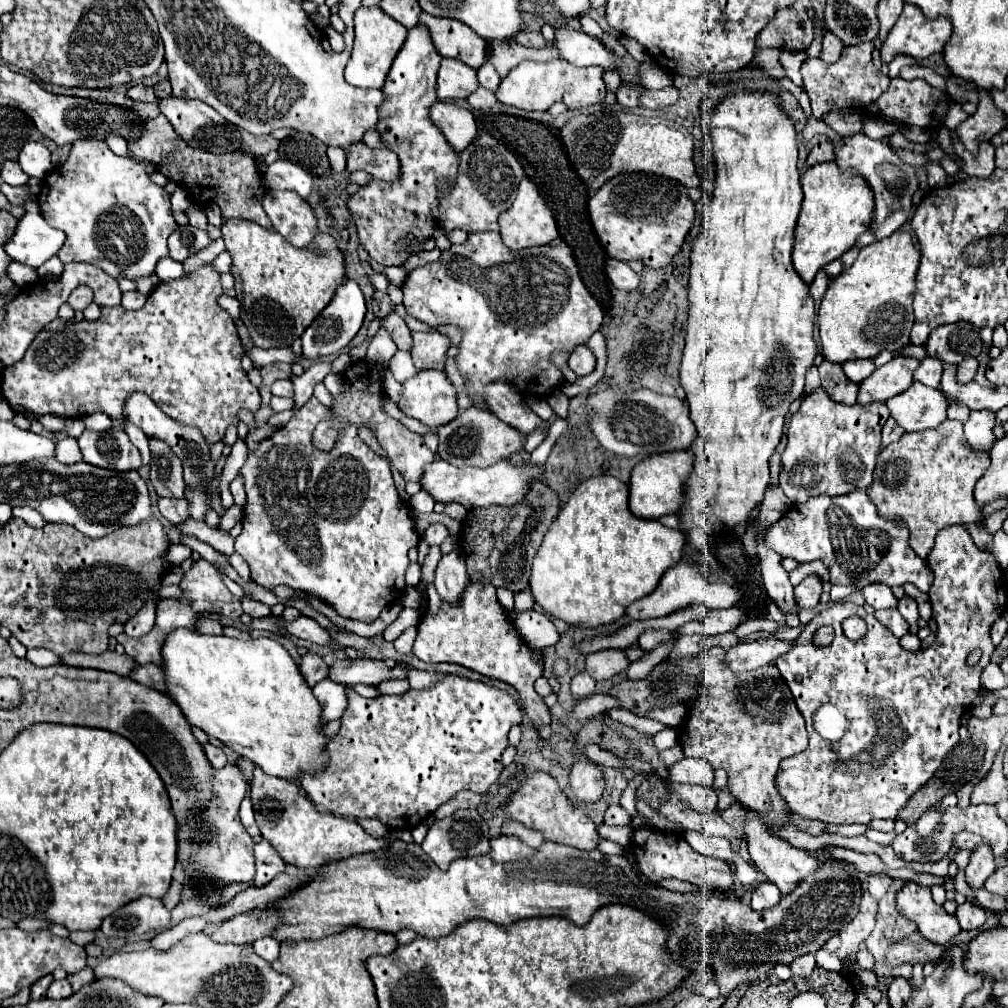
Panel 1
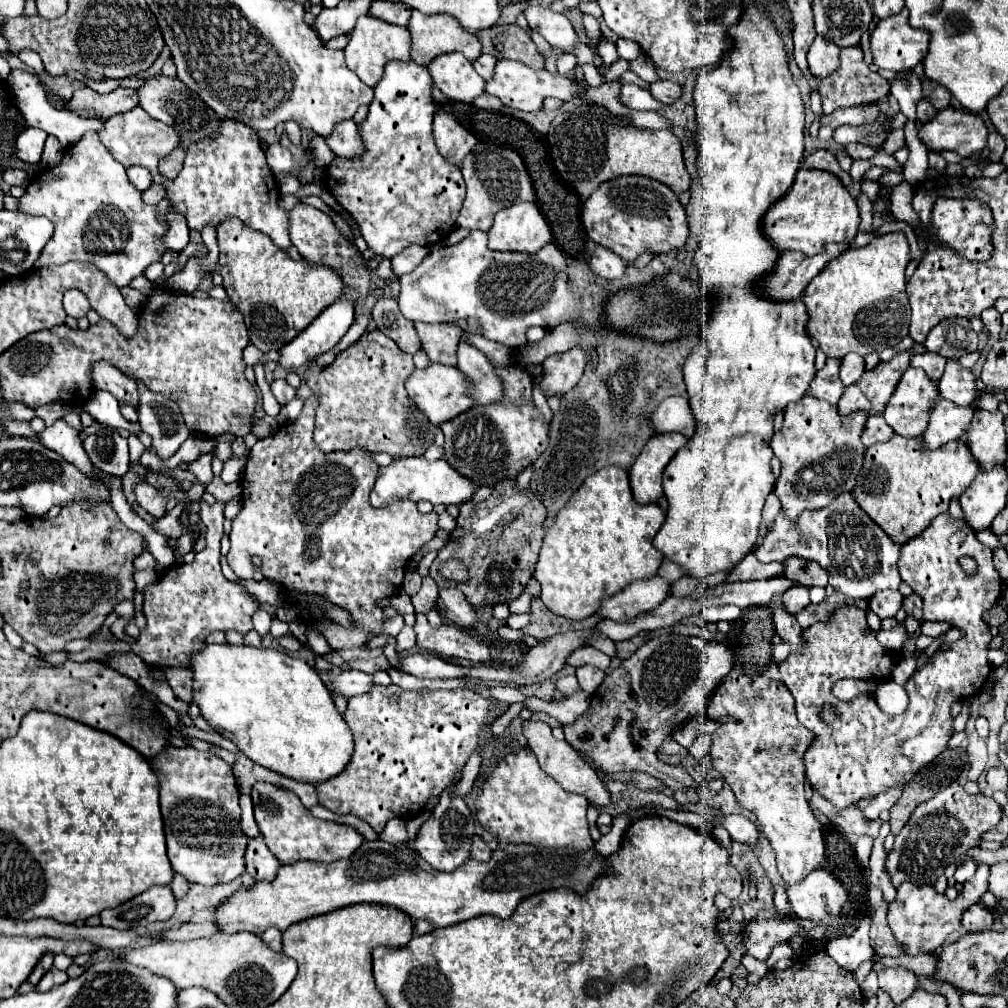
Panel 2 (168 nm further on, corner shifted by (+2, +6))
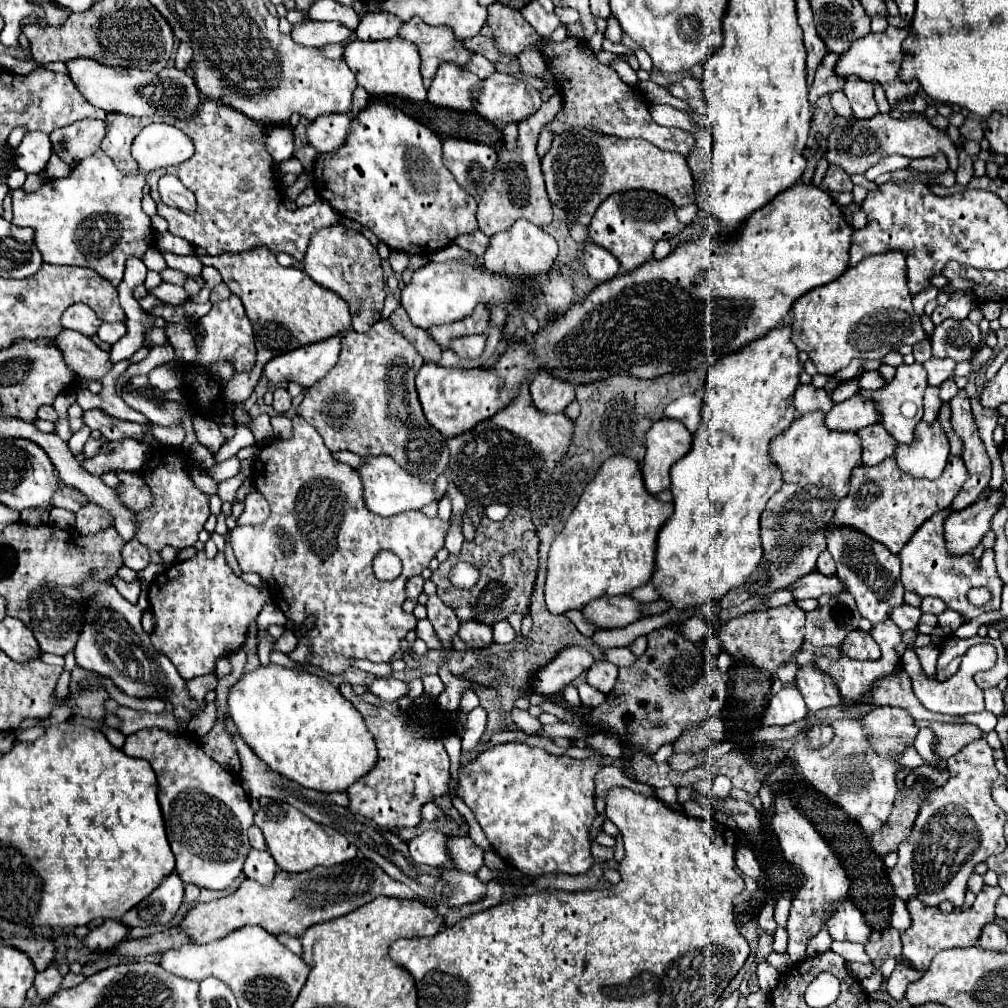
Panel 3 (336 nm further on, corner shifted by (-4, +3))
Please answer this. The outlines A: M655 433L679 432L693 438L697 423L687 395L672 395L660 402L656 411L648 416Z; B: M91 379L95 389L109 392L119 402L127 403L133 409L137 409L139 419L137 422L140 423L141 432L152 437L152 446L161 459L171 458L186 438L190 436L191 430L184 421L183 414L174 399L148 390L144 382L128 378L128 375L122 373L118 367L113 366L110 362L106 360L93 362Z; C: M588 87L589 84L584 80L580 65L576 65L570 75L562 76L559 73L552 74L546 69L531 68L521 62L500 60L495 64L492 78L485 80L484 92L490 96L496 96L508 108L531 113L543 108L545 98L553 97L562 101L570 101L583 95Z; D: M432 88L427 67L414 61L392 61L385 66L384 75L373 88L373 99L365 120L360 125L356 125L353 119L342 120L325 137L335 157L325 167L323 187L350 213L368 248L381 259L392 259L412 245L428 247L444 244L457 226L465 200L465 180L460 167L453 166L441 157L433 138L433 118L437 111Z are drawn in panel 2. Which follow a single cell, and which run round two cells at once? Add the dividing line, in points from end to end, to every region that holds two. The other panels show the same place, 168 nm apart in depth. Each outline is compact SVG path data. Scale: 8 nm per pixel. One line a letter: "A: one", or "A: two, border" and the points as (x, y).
A: one
B: two, border (135, 380), (138, 395), (136, 399), (137, 408)
C: one
D: two, border (357, 125), (357, 134), (363, 146), (363, 151), (354, 157), (335, 157)

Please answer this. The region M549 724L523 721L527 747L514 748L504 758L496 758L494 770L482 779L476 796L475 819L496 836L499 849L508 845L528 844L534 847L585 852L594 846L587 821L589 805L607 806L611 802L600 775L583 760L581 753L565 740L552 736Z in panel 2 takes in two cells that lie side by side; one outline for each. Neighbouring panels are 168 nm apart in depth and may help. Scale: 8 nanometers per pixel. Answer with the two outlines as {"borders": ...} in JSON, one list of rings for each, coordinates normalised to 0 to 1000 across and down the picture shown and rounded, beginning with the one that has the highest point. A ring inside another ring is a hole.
{"borders":[[[[532,714],[519,715],[518,724],[523,735],[523,741],[527,742],[535,759],[544,767],[550,775],[554,776],[562,786],[575,788],[588,800],[598,801],[606,796],[605,786],[601,783],[595,769],[578,754],[576,747],[567,742],[561,734],[554,734],[548,730],[545,718]]],[[[510,742],[500,752],[492,752],[490,764],[478,773],[472,790],[471,813],[492,829],[495,842],[504,838],[524,837],[530,840],[580,845],[589,839],[582,814],[584,795],[575,788],[562,786],[535,759],[527,742]]]]}

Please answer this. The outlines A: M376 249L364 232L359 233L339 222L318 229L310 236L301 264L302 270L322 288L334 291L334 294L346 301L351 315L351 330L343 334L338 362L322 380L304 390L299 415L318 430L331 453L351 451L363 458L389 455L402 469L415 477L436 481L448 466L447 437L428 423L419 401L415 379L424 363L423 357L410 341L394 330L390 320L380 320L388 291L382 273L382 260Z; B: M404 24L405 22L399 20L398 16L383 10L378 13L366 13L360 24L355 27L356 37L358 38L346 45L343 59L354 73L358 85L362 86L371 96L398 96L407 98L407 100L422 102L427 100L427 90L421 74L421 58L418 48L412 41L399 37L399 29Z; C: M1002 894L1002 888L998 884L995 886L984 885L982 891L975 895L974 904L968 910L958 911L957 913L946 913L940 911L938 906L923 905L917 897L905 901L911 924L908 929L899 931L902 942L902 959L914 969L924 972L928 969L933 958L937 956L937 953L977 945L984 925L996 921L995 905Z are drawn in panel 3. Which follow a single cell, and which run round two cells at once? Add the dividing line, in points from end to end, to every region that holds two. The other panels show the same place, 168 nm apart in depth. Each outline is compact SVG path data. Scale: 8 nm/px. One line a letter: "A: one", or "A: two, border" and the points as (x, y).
A: two, border (379, 320), (364, 332), (350, 330)
B: two, border (398, 36), (375, 40), (357, 38)
C: one

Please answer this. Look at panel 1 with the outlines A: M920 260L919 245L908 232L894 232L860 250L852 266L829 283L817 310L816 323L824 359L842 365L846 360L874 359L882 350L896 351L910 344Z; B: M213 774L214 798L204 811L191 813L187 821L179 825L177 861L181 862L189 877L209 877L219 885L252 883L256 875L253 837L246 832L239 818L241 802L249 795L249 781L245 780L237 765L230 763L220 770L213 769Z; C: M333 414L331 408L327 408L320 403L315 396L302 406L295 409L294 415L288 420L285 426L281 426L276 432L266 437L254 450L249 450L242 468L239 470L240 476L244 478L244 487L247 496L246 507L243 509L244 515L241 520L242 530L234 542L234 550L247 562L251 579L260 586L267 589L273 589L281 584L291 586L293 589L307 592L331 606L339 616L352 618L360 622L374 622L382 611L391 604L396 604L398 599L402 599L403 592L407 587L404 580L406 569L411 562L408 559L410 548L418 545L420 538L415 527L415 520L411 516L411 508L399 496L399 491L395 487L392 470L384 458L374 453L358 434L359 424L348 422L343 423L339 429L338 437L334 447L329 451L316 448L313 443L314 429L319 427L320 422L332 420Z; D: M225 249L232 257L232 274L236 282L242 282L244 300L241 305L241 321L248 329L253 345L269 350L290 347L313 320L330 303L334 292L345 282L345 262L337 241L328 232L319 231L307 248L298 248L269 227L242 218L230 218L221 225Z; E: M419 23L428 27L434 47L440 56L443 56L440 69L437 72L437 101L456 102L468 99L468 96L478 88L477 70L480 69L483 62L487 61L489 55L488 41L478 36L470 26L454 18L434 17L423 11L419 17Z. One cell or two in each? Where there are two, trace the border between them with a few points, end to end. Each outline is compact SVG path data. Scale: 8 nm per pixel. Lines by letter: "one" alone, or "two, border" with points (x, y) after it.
A: one
B: one
C: one
D: one
E: two, border (443, 57), (459, 59), (476, 70)

